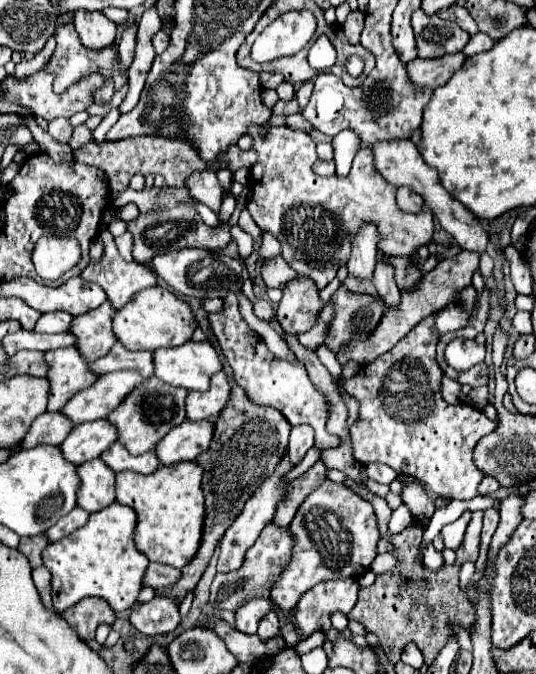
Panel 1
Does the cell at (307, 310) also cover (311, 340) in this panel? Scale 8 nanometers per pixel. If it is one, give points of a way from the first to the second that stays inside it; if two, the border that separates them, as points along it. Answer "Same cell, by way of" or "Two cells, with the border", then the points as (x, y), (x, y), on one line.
Two cells, with the border (298, 336), (302, 333), (307, 333), (314, 327), (321, 310)

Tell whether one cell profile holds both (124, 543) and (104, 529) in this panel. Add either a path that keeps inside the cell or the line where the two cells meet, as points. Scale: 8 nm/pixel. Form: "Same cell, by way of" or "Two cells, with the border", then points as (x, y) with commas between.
Same cell, by way of (121, 527)

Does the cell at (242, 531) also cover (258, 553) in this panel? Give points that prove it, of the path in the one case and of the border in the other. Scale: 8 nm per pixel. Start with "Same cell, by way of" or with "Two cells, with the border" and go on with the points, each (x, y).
Two cells, with the border (218, 573), (236, 572), (242, 566), (246, 551), (254, 545), (256, 539), (261, 535), (262, 529), (273, 522)

